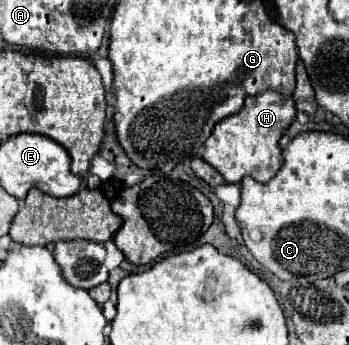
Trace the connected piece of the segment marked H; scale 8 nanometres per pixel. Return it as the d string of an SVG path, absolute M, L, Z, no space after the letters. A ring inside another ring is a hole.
M266 91L256 97L246 97L238 113L216 123L212 135L204 143L202 159L212 165L228 183L240 183L242 177L252 177L258 183L268 183L282 167L280 137L296 119L294 99L282 93Z

